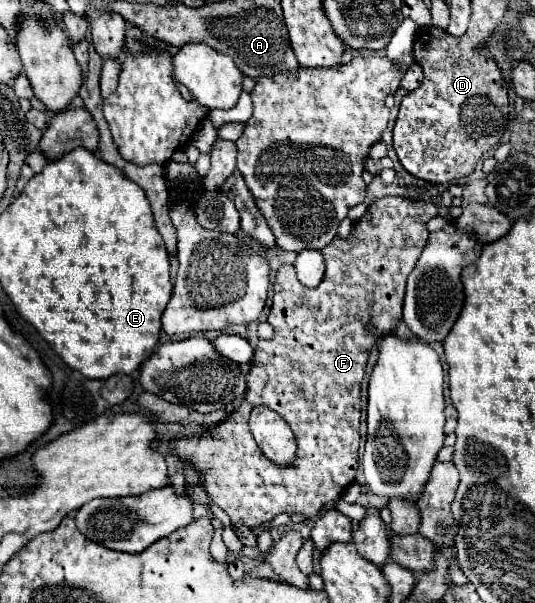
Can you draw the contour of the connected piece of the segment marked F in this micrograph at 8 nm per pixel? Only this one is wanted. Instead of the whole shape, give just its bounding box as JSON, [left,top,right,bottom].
[172,197,438,527]

